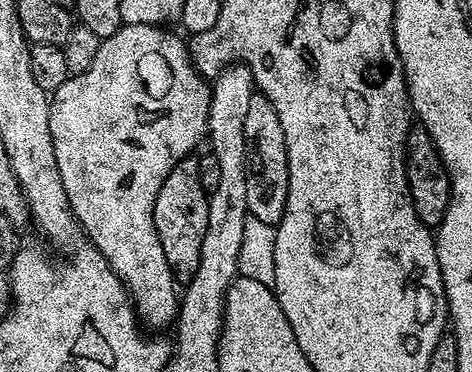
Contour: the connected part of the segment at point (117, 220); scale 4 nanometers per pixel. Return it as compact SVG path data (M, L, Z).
M122 25L113 35L102 38L99 43L97 55L93 63L84 74L68 76L61 87L57 87L50 98L51 114L49 115L49 131L53 135L53 151L57 155L57 171L61 171L61 183L65 187L65 195L71 204L71 210L79 225L87 232L87 237L95 244L97 251L109 263L109 267L123 280L131 296L131 303L135 307L136 318L148 330L163 331L167 324L176 320L179 312L180 294L175 293L175 280L177 274L171 268L169 259L165 259L165 247L161 247L161 239L157 235L157 227L153 219L153 207L157 203L157 191L161 191L161 183L169 176L169 171L181 163L181 159L192 156L199 144L204 144L209 123L209 103L211 102L211 85L208 78L198 73L194 63L191 62L191 51L186 40L182 41L172 30L157 25Z

